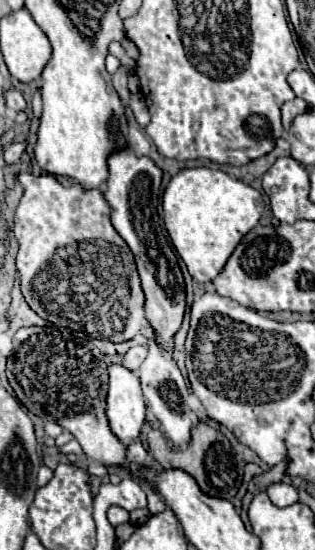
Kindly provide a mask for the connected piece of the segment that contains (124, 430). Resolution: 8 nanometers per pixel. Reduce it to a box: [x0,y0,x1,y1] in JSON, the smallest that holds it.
[107,365,145,445]

